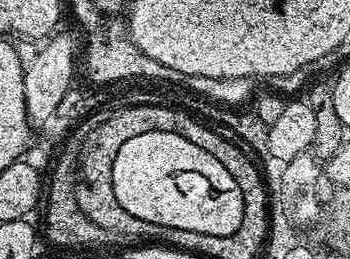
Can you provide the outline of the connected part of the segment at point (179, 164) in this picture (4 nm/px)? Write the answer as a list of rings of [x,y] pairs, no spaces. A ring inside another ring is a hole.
[[[149,131],[129,141],[117,159],[115,196],[124,211],[149,224],[231,236],[243,223],[243,196],[230,172],[188,139],[168,131]]]

